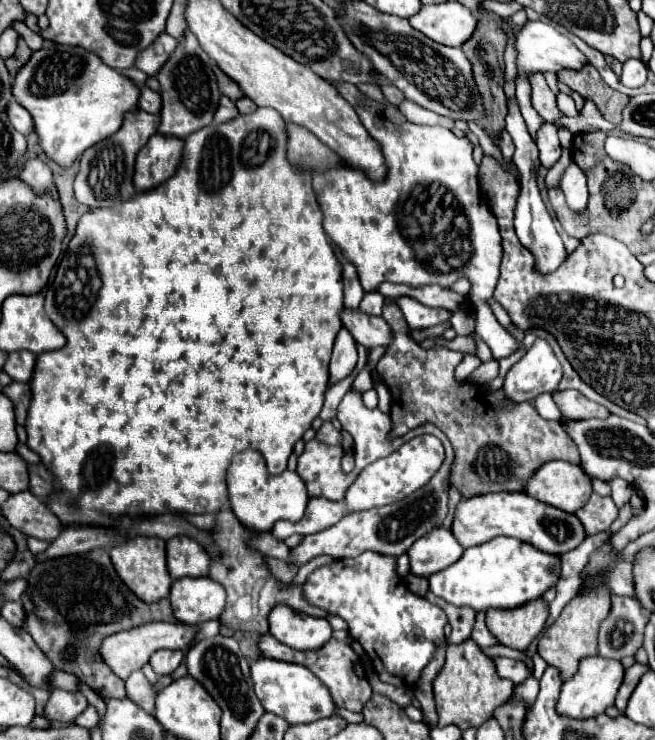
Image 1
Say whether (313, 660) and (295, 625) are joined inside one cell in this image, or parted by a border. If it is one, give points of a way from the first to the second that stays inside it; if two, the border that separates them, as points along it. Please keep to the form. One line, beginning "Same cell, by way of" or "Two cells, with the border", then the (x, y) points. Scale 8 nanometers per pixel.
Two cells, with the border (269, 634), (273, 635), (280, 643), (297, 650), (314, 650), (323, 647), (333, 638)

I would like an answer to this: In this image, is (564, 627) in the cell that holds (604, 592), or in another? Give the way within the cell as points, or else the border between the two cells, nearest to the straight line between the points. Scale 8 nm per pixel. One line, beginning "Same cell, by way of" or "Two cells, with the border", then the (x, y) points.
Same cell, by way of (588, 612)

